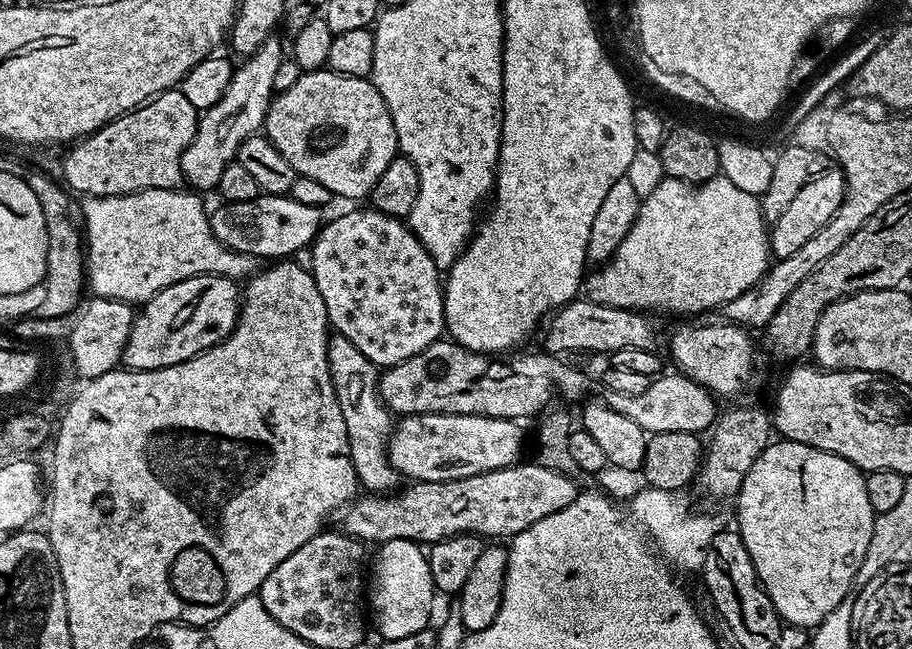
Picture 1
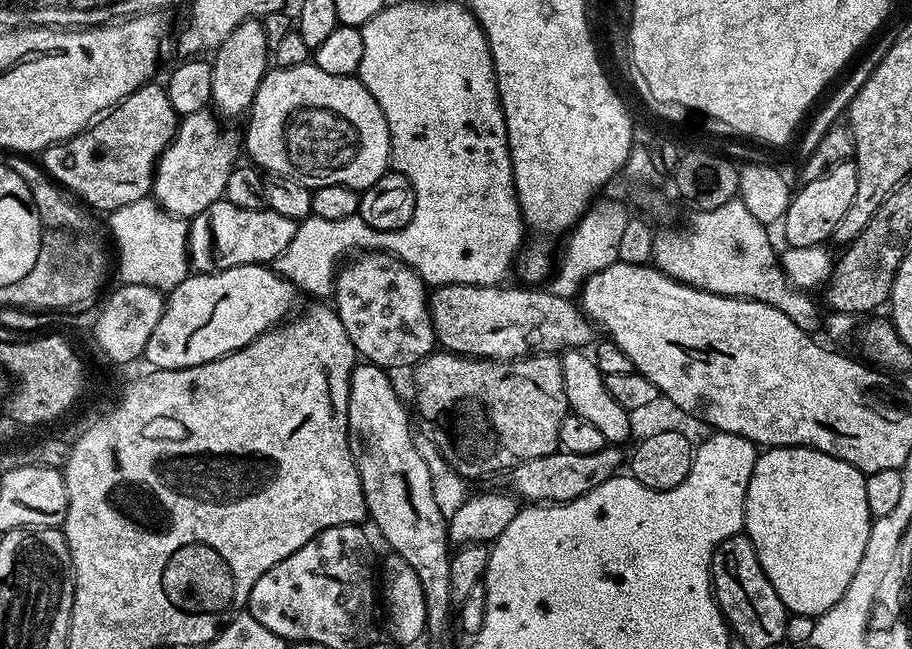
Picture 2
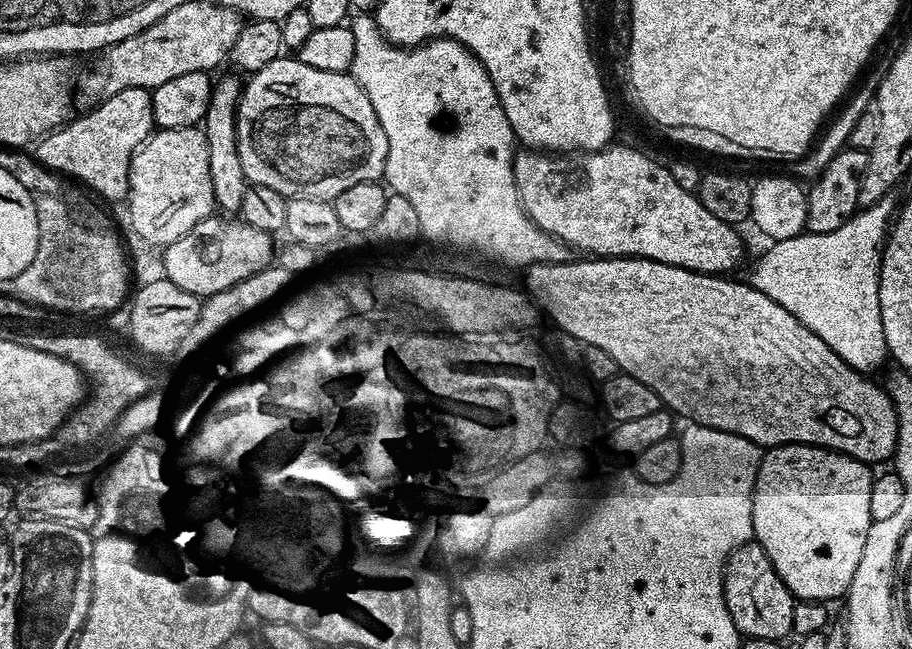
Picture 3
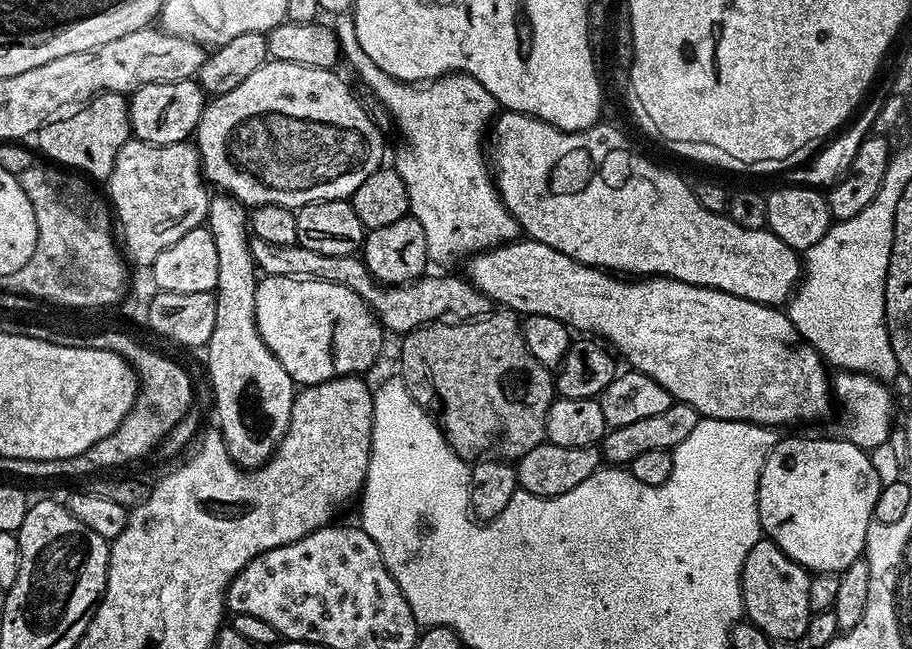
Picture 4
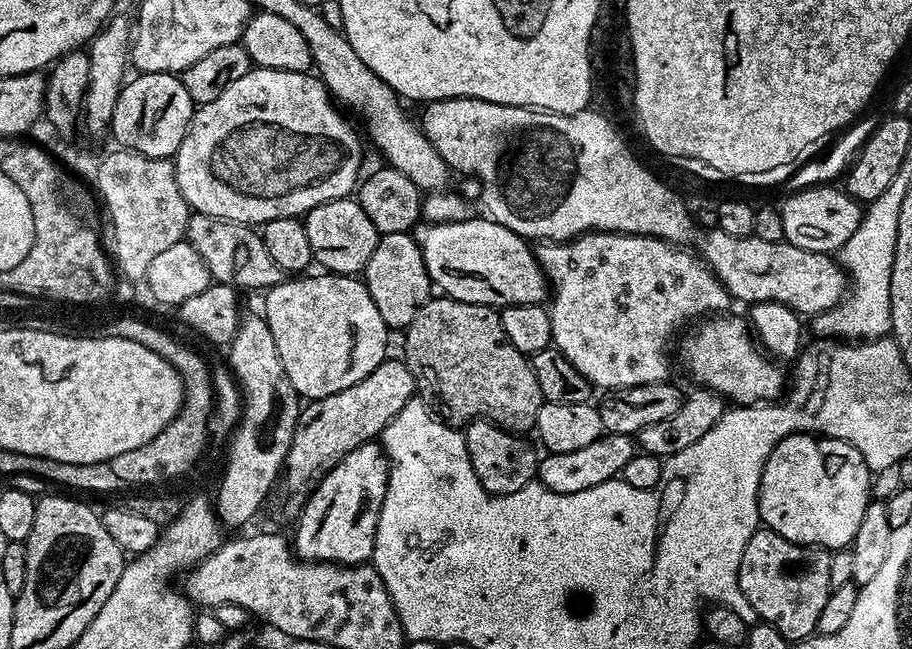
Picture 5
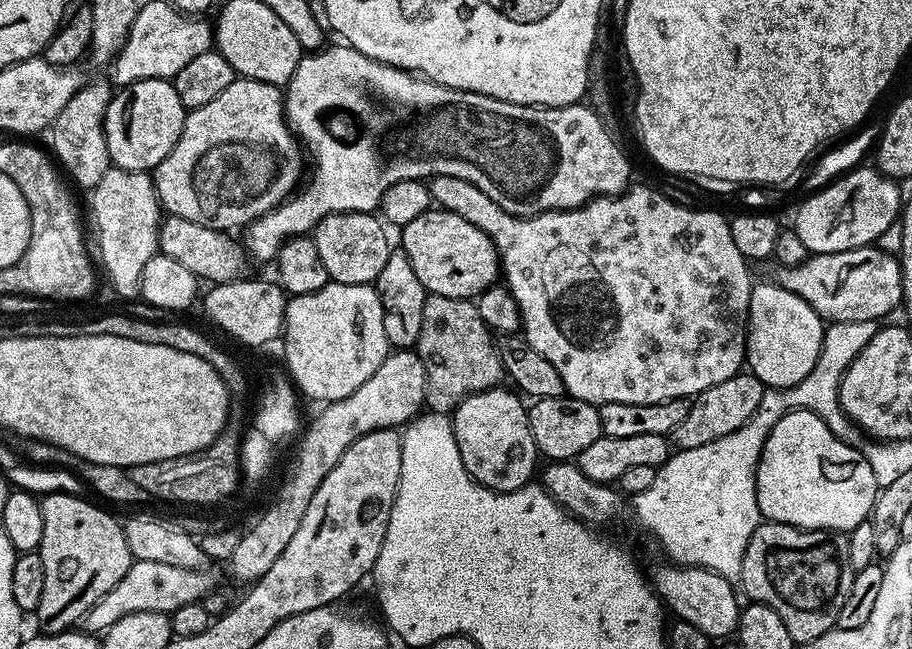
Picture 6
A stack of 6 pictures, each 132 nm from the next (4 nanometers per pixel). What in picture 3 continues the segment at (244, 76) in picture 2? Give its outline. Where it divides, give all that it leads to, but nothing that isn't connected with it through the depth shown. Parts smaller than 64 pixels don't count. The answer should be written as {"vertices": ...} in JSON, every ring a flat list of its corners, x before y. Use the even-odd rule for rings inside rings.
{"vertices":[[239,75,224,76,212,86,210,106,206,110,202,127,206,134,206,146,210,146,210,182,214,182,216,208,224,214,239,213,242,194,248,189,248,180,242,170,242,158,238,158,236,141,236,107,240,104,242,80]]}

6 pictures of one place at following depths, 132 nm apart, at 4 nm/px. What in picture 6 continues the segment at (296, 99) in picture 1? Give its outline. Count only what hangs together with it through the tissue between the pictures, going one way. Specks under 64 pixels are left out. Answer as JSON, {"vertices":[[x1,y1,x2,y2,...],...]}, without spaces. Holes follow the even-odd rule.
{"vertices":[[238,78,233,84,226,86,226,90,222,90,222,94,218,94,218,98,214,98,214,102,206,102,206,106,193,108,185,115,182,134,178,138,178,142,174,142,174,150,170,150,170,154,166,154,166,158,154,170,156,197,160,199,160,207,169,216,190,218,190,222,198,222,207,228,236,230,232,228,241,227,240,229,243,229,251,224,253,220,257,220,259,216,267,214,270,209,277,208,284,203,297,189,298,183,296,184,296,182,302,168,302,160,298,156,299,145,296,146,294,142,296,143,294,134,289,128,284,115,284,97,281,89,274,84]]}

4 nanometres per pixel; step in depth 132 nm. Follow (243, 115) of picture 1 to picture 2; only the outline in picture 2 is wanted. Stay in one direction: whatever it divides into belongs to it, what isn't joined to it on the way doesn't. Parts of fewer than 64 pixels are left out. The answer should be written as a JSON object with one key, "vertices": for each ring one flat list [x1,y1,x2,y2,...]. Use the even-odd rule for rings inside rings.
{"vertices":[[211,111,183,117,177,123,176,133,156,163,156,175,152,178,151,195,157,204,172,216,191,218,206,206,223,197,226,178,237,167,236,155,241,155,242,140,232,132,220,129,221,121]]}

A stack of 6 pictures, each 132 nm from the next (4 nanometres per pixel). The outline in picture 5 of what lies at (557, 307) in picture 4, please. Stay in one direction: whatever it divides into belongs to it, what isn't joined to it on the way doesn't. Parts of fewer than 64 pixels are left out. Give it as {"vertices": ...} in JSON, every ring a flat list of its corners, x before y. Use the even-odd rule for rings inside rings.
{"vertices":[[469,218,450,224,424,222,415,229,433,285,454,300,491,304,497,310,512,304,544,304,550,285,536,260,533,245,498,221,483,219],[713,315,699,325,701,328,693,336,685,338,684,345,680,348,680,356,684,359,685,370,692,375,693,385,709,388,711,392,716,392,719,396,723,396,725,401,736,406,779,401,786,392,784,372,780,369,783,367,762,351,759,343,754,339,749,321,747,319,739,320,738,317,732,315]]}

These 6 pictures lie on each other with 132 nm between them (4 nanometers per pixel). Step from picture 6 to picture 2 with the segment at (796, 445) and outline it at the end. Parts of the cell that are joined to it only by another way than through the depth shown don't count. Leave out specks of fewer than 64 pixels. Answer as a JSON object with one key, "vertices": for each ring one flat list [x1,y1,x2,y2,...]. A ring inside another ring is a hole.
{"vertices":[[770,448,757,455,746,486,743,531,754,546,766,578,770,578,770,586,774,586,789,613,815,618,833,608,846,594,846,586,850,586,850,578,854,578,858,562,862,562,874,519,866,506,864,478,865,473,853,464,813,448]]}

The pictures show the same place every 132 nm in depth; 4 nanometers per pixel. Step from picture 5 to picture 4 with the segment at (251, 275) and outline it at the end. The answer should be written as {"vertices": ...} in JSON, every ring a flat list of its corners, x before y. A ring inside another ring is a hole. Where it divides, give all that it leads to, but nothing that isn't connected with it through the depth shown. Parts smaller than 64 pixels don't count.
{"vertices":[[257,239,252,240,252,257,257,269,264,276,334,282,338,286,346,286,346,290,354,290,354,294,358,294,358,298,362,298,368,304,377,320,389,333,407,334,424,324,440,322,445,318,451,318,456,322,475,320,488,315,490,311,488,296,479,292,460,274,457,276,425,274,419,280,393,286,382,284,373,278,359,255,318,254,318,250,306,250,306,246,298,243,290,246,270,246,270,242]]}

